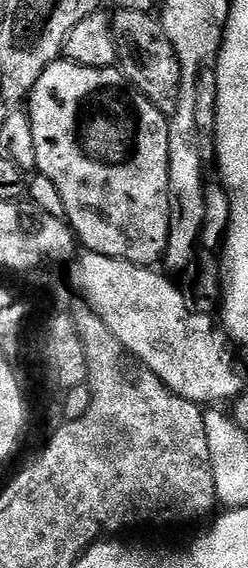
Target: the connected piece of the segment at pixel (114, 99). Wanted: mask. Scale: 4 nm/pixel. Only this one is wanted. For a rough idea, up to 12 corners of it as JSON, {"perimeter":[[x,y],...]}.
{"perimeter":[[118,67],[29,97],[38,175],[88,252],[155,266],[169,120]]}

